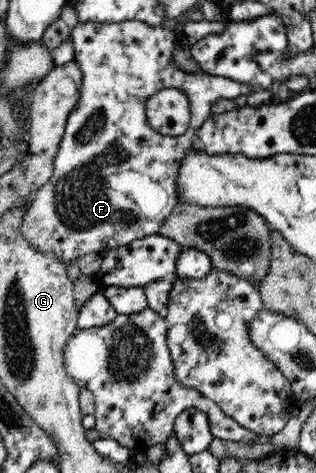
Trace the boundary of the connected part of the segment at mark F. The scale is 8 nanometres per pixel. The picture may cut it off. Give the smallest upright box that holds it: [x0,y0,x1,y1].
[23,20,257,264]

